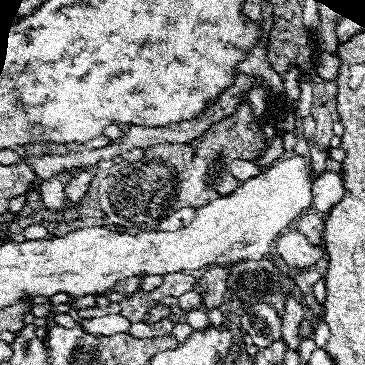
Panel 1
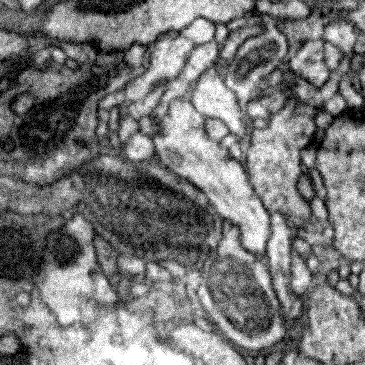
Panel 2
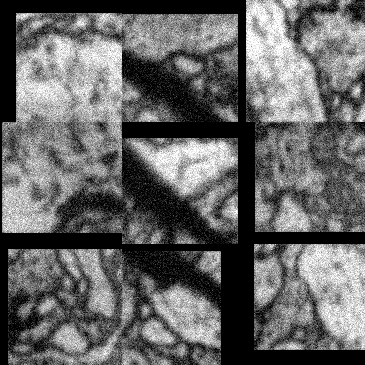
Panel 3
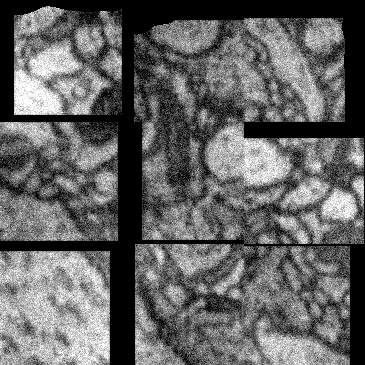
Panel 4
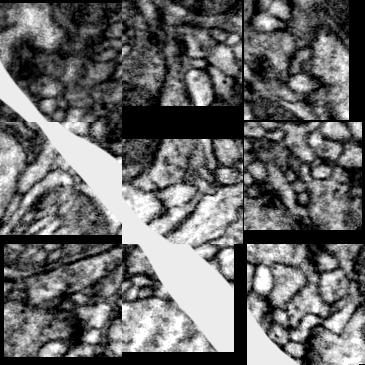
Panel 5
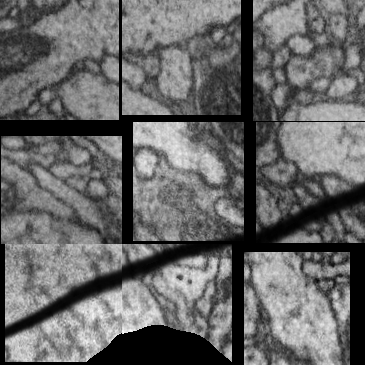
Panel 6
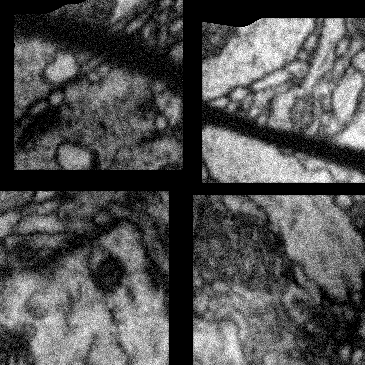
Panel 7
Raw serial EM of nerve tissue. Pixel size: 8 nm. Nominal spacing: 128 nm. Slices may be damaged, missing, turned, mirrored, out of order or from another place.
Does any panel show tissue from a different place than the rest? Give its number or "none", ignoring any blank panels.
none

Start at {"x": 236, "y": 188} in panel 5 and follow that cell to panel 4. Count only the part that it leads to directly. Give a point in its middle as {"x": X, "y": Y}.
{"x": 116, "y": 67}

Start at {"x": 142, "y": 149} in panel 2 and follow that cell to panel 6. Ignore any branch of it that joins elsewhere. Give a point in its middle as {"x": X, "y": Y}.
{"x": 145, "y": 161}

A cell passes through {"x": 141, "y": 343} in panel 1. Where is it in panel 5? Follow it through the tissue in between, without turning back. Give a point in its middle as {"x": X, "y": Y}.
{"x": 137, "y": 333}

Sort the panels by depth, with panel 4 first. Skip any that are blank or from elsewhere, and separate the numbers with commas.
4, 3, 6, 1, 7, 2, 5

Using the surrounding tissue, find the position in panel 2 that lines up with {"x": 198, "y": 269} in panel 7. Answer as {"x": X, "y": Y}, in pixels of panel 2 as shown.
{"x": 133, "y": 244}

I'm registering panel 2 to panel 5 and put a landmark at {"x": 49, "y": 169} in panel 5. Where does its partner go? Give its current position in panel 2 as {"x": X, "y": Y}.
{"x": 186, "y": 291}

